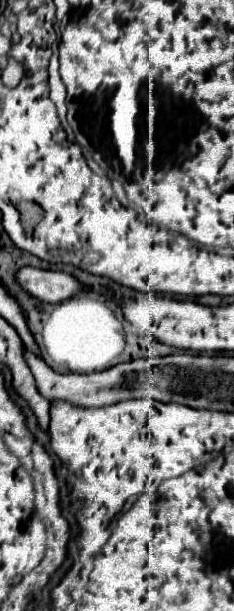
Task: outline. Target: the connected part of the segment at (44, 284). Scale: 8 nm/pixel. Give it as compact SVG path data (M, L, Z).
M33 266L21 268L21 272L17 272L17 280L31 296L51 304L63 302L83 290L83 284L67 272L41 270Z

